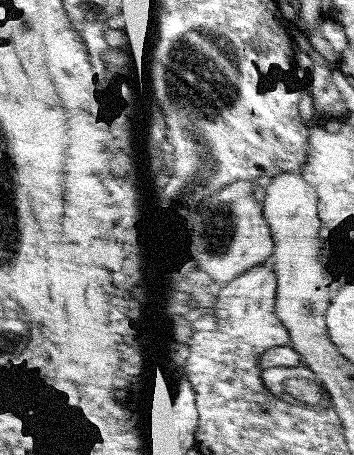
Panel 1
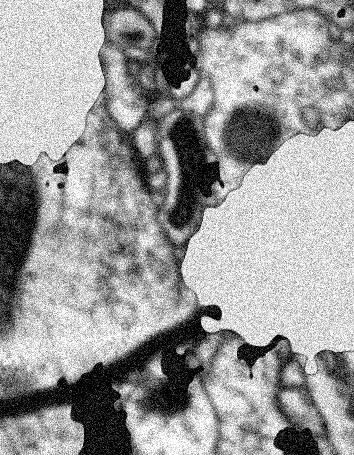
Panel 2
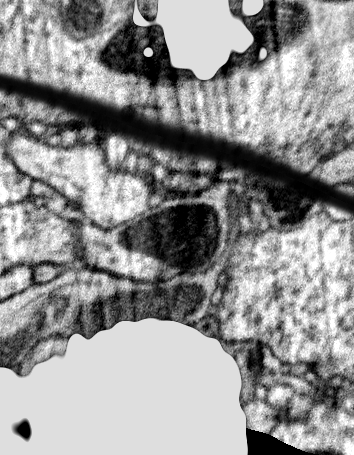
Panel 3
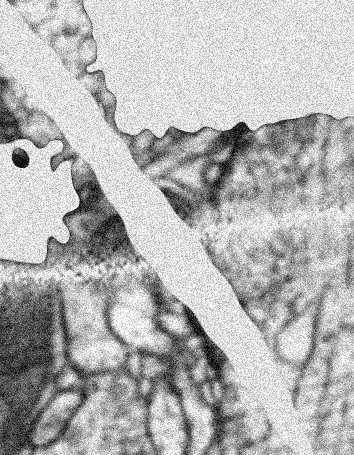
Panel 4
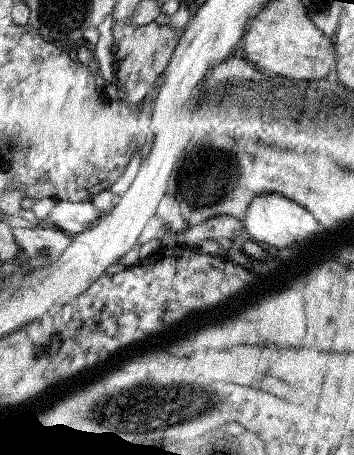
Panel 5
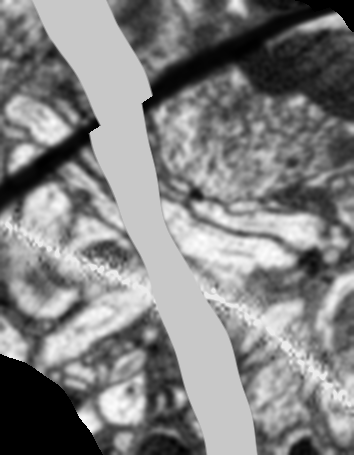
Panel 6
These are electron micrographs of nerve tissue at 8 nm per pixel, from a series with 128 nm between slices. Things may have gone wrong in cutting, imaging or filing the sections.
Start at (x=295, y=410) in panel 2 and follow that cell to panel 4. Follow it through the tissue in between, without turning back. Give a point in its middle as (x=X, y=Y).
(x=47, y=429)

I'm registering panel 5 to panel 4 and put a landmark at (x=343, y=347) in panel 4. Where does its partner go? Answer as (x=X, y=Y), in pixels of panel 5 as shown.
(x=289, y=381)

